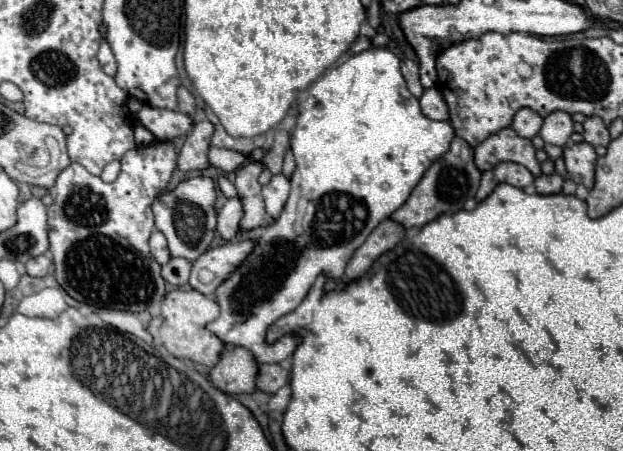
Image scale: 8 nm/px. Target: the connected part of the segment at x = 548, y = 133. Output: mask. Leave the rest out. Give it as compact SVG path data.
M554 111L550 113L540 129L540 137L544 139L544 143L550 145L560 145L564 147L570 139L570 135L574 133L574 121L568 113L564 111Z

